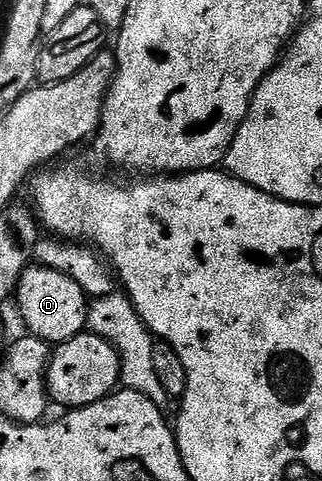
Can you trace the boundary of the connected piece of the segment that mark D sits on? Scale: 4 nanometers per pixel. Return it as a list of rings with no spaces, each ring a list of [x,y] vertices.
[[[31,264],[18,284],[17,301],[22,321],[26,324],[25,332],[47,341],[52,347],[62,345],[87,328],[88,296],[75,279],[52,267]]]

